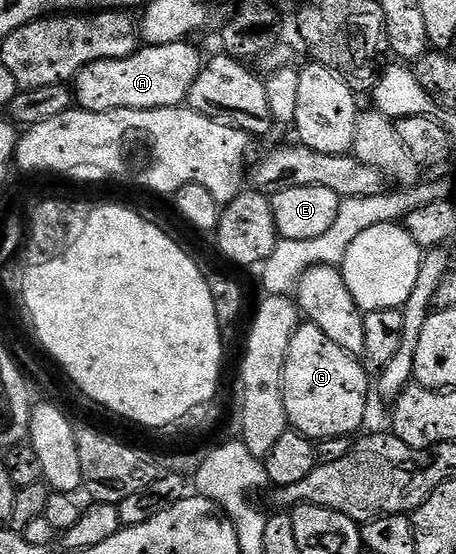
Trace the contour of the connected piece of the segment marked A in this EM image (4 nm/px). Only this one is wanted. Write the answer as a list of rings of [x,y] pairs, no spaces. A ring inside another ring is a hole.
[[[186,40],[162,46],[142,45],[126,58],[95,60],[95,64],[87,64],[71,83],[76,105],[87,112],[158,110],[182,105],[203,65],[203,57],[193,44]]]

